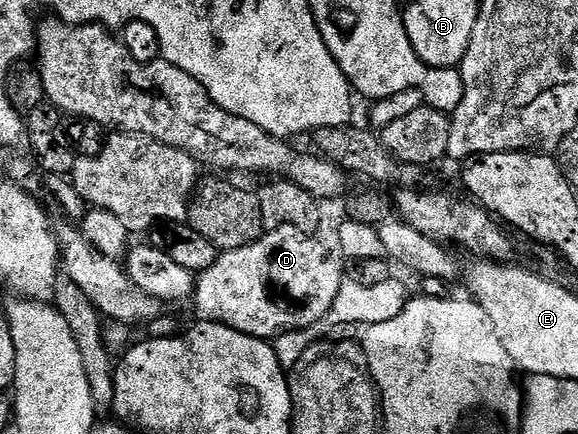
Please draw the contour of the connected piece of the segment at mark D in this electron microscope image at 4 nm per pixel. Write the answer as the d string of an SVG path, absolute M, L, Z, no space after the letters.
M294 226L271 230L244 248L219 253L216 264L197 275L192 295L194 310L199 314L199 319L218 322L241 334L263 340L273 340L280 332L303 330L305 326L319 322L329 312L340 292L344 281L344 266L335 258L324 243L317 242L305 230L297 230Z

